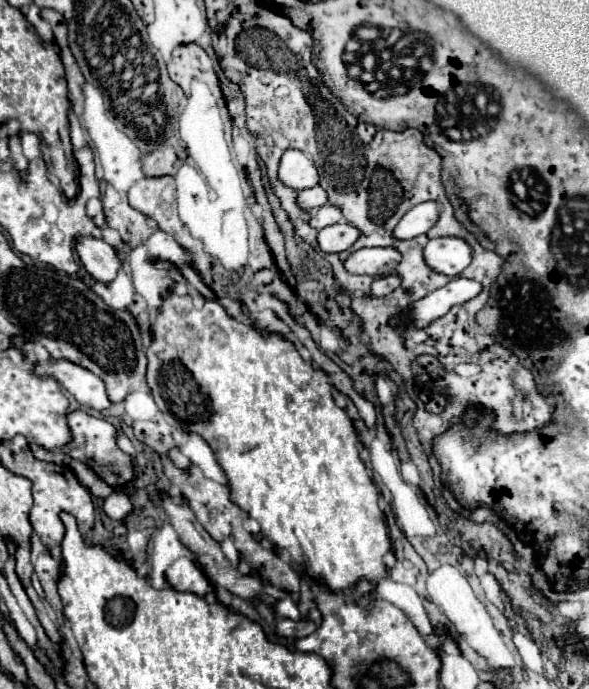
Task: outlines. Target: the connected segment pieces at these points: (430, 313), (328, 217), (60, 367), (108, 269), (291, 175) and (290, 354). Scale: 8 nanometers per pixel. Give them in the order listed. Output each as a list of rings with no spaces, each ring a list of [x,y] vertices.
[[[455,277],[445,287],[429,293],[419,301],[413,301],[405,311],[397,313],[389,321],[389,325],[399,327],[401,323],[407,323],[407,327],[415,327],[415,329],[429,327],[429,323],[433,323],[441,315],[447,315],[451,307],[473,299],[479,291],[481,291],[481,283],[473,279]]]
[[[323,205],[323,207],[319,207],[319,209],[315,209],[315,211],[311,213],[309,225],[319,231],[319,229],[323,229],[323,227],[329,227],[329,225],[339,223],[341,219],[343,219],[341,209],[333,207],[333,205]]]
[[[47,359],[37,361],[33,367],[37,377],[53,377],[61,387],[65,387],[81,405],[87,405],[95,411],[103,411],[111,405],[103,381],[93,375],[89,369],[75,365],[67,359]]]
[[[81,237],[75,243],[75,251],[85,265],[85,269],[101,283],[109,283],[115,279],[117,269],[121,267],[121,261],[115,253],[115,249],[95,237]]]
[[[289,149],[283,153],[277,175],[279,175],[281,183],[285,183],[287,187],[291,187],[295,191],[309,189],[319,183],[319,173],[317,173],[313,161],[305,153],[295,151],[295,149]]]
[[[171,291],[171,295],[163,301],[163,305],[159,307],[159,315],[153,321],[153,341],[147,347],[147,359],[149,359],[147,383],[153,391],[155,403],[159,405],[161,411],[171,413],[181,423],[183,429],[201,435],[209,443],[221,471],[225,473],[225,477],[229,481],[231,501],[235,505],[239,505],[249,517],[253,517],[261,525],[261,531],[257,533],[259,539],[271,541],[275,551],[281,551],[281,549],[287,551],[291,555],[293,565],[303,569],[311,581],[327,585],[333,593],[341,593],[345,589],[351,589],[363,579],[369,581],[371,585],[377,585],[381,579],[387,577],[387,565],[385,565],[383,557],[389,551],[393,551],[393,543],[391,543],[389,529],[387,529],[385,519],[383,519],[383,511],[379,509],[377,487],[373,485],[373,481],[371,481],[371,477],[369,477],[369,473],[367,473],[367,469],[365,469],[365,465],[357,453],[357,441],[359,439],[357,439],[357,431],[353,427],[353,421],[347,417],[347,413],[343,409],[339,409],[333,403],[329,377],[321,369],[313,369],[309,363],[305,363],[301,359],[301,355],[297,353],[297,349],[293,347],[293,343],[289,343],[287,339],[277,337],[277,335],[265,337],[259,329],[237,323],[233,317],[229,317],[225,313],[225,309],[219,305],[219,301],[207,301],[205,307],[199,311],[193,307],[189,295],[179,297]]]

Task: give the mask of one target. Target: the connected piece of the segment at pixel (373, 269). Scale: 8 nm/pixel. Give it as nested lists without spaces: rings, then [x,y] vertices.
[[[371,247],[371,249],[359,249],[351,253],[345,261],[345,269],[353,275],[389,275],[397,263],[401,261],[401,255],[391,247]]]

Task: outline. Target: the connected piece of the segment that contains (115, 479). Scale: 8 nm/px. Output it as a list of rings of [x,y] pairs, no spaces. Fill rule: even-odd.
[[[85,411],[69,413],[67,415],[67,425],[71,429],[71,441],[63,447],[63,451],[67,455],[85,463],[89,469],[93,469],[113,489],[123,487],[123,485],[127,485],[129,481],[135,479],[131,457],[117,447],[117,431],[113,429],[113,425],[109,425],[109,423],[103,425],[103,419],[93,419]]]

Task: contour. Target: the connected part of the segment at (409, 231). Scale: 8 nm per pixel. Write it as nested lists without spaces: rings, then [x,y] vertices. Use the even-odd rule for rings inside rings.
[[[433,201],[419,203],[411,211],[407,211],[405,217],[397,223],[397,227],[393,229],[393,237],[405,241],[405,239],[423,235],[437,223],[437,217],[439,217],[437,203],[433,203]]]

